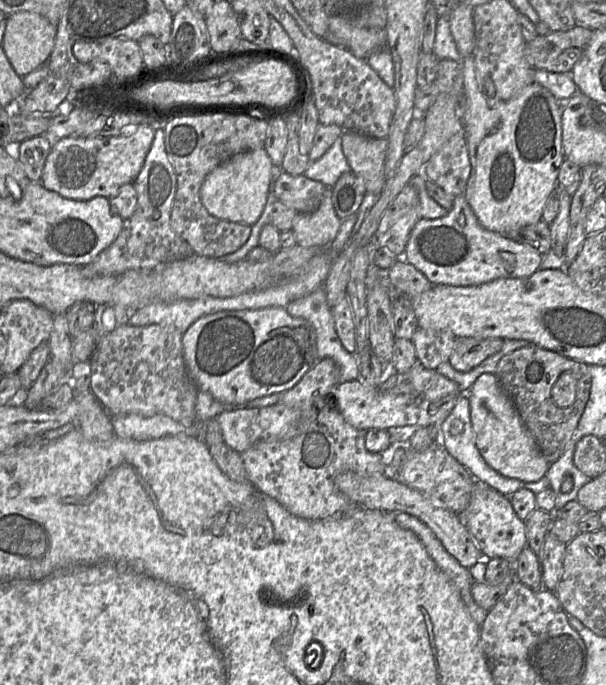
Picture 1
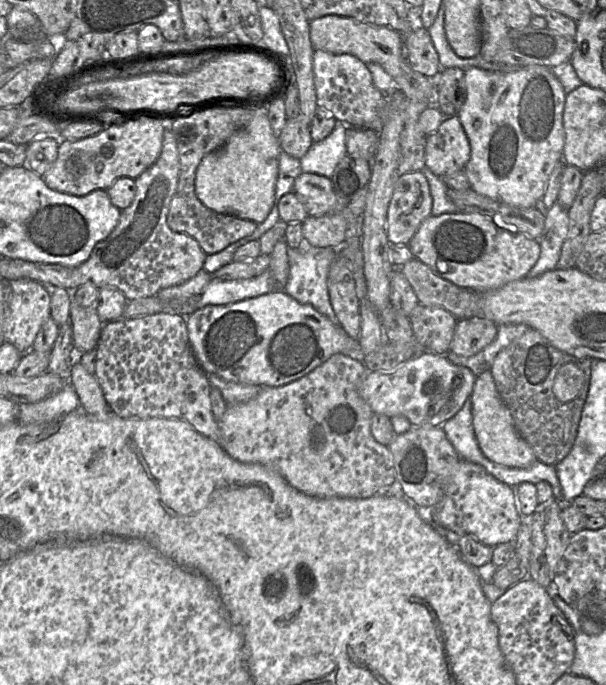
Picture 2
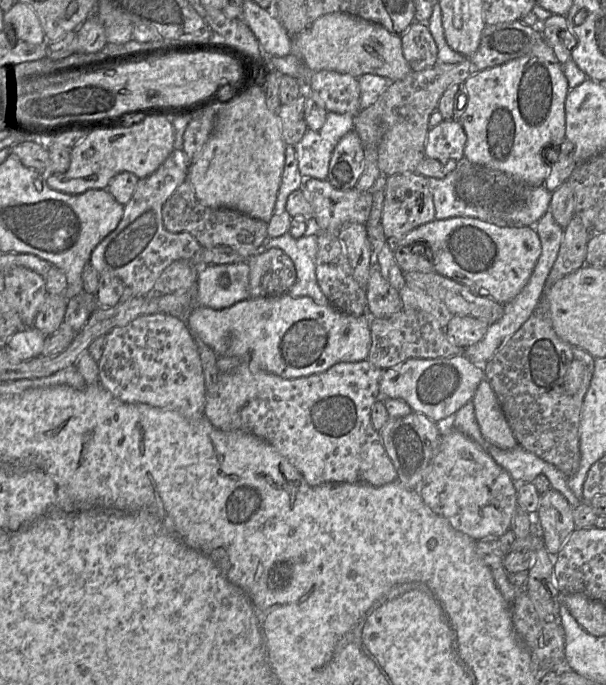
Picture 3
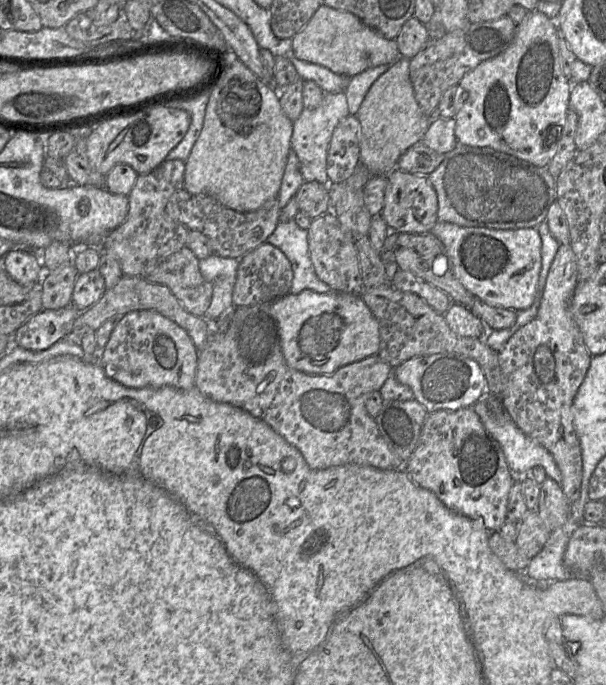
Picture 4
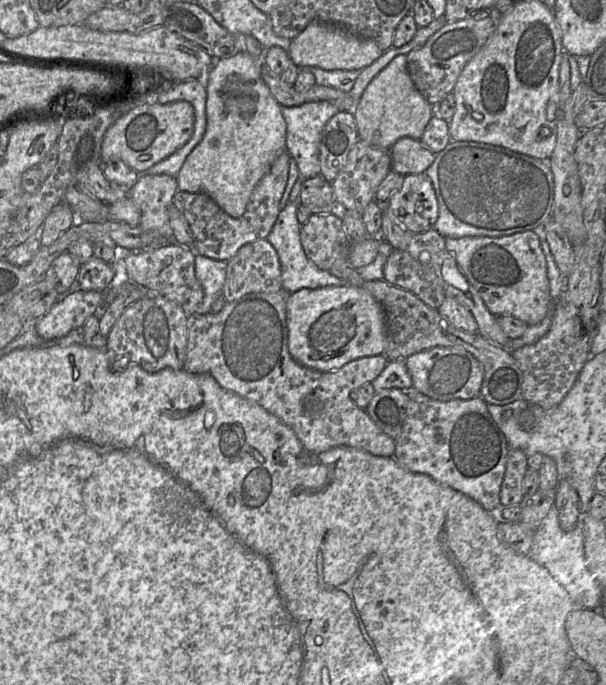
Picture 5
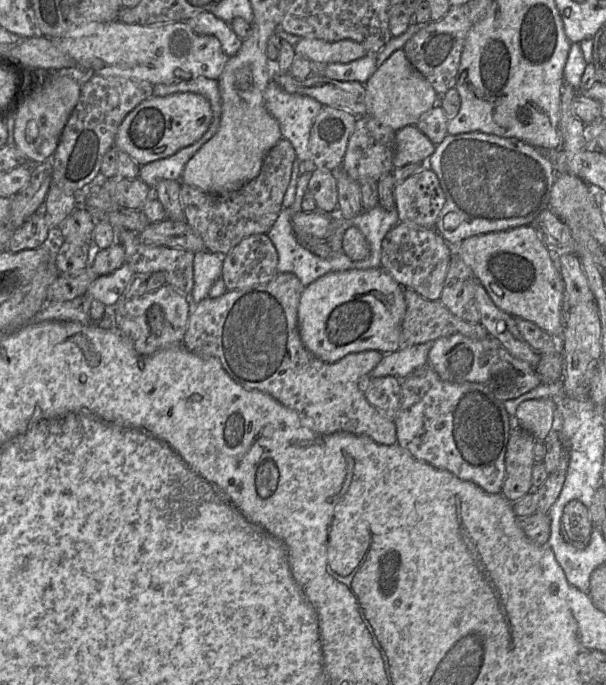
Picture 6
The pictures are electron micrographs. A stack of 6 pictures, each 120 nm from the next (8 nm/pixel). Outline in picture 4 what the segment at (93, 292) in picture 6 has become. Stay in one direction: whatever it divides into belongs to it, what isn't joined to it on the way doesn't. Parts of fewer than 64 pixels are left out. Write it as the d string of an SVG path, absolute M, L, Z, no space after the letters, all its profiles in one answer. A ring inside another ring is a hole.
M71 304L57 310L42 309L16 330L13 340L26 350L46 350L71 332L80 313Z

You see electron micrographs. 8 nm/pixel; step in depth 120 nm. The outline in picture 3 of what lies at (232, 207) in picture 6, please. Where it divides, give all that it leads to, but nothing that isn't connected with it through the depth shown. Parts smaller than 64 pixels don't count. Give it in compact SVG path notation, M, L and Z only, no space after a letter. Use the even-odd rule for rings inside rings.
M188 179L180 184L162 207L164 227L172 233L188 232L202 246L228 246L244 259L255 255L268 239L268 223L231 209L210 208L201 204Z

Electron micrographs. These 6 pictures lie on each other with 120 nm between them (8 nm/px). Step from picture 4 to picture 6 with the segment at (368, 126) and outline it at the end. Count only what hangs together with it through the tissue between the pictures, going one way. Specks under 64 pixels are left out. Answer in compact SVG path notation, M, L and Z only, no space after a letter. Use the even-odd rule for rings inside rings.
M403 49L392 53L364 85L366 115L396 132L405 126L416 125L424 113L438 104L441 97L410 63Z

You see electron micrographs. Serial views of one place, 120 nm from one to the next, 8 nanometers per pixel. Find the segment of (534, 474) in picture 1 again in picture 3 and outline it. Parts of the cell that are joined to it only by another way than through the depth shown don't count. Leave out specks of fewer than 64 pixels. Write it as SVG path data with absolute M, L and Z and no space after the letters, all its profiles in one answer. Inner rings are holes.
M484 378L471 400L475 417L486 441L500 449L512 449L518 444L501 404L489 381Z

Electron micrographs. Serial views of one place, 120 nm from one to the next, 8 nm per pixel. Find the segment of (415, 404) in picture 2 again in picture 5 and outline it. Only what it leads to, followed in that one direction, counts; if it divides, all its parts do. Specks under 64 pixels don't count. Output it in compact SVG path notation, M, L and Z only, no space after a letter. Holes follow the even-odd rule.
M438 346L423 350L406 358L406 366L412 377L413 388L431 399L469 400L480 396L484 369L481 363L461 346Z

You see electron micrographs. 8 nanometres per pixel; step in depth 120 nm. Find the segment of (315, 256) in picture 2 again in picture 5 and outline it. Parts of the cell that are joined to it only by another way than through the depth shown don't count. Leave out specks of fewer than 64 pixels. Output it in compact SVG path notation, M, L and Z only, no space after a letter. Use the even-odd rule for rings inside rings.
M300 195L294 202L288 201L286 207L279 213L273 229L266 237L275 248L280 260L283 289L293 293L302 288L318 289L325 286L347 285L345 280L335 277L330 272L319 269L305 254L300 239L301 224L297 219L297 211L300 205L302 205Z

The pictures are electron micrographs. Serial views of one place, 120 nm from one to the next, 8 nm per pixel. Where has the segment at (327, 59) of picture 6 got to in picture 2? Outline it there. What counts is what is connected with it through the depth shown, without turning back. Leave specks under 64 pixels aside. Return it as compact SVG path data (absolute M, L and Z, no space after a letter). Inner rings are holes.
M326 15L310 22L310 42L313 50L322 50L337 55L352 55L365 64L379 64L391 76L395 87L402 91L409 100L429 103L430 108L438 109L438 91L428 77L411 68L406 59L404 36L398 32L350 17Z

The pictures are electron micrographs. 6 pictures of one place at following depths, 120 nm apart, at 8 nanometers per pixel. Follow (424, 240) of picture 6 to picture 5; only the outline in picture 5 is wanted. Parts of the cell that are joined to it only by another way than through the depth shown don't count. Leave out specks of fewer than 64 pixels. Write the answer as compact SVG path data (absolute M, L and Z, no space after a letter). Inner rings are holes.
M393 249L389 255L383 280L411 291L432 308L438 309L447 297L443 282L434 268L402 250Z

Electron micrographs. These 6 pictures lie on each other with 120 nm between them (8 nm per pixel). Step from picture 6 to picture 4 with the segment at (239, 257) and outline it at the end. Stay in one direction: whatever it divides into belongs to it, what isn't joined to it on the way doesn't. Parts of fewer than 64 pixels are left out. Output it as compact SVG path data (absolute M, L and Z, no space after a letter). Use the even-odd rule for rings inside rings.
M264 242L239 259L232 294L233 306L269 304L289 294L292 280L293 270L288 258L279 248Z

